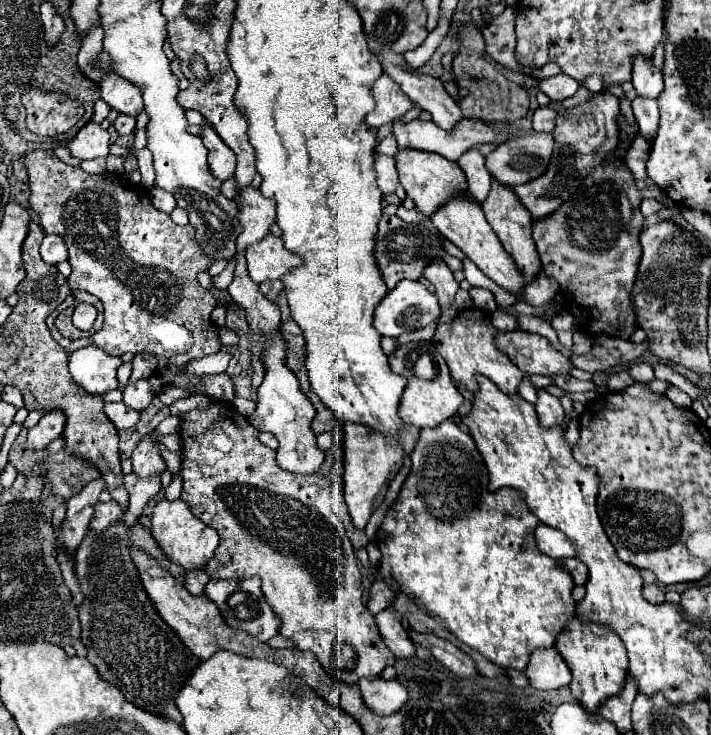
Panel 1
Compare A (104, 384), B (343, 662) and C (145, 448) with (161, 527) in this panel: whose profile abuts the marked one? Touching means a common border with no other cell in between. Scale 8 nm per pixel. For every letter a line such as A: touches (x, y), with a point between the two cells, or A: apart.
A: apart
B: touches (207, 525)
C: apart

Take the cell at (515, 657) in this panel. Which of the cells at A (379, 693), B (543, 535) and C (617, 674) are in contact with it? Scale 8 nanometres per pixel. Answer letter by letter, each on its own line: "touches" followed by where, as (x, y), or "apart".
A: apart
B: touches (539, 548)
C: touches (563, 629)

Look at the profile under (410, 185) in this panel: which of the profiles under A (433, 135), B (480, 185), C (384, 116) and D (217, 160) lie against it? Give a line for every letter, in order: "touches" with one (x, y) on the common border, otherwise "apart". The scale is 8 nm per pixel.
A: touches (429, 152)
B: touches (463, 173)
C: apart
D: apart

